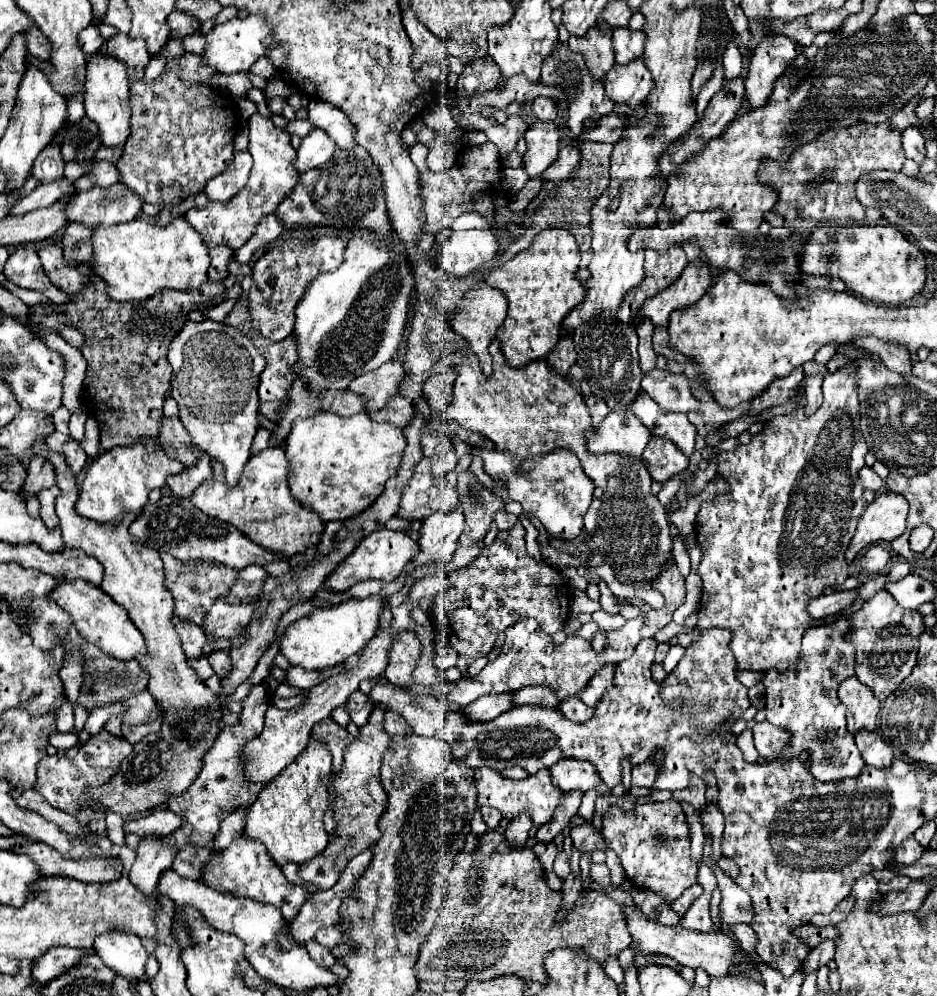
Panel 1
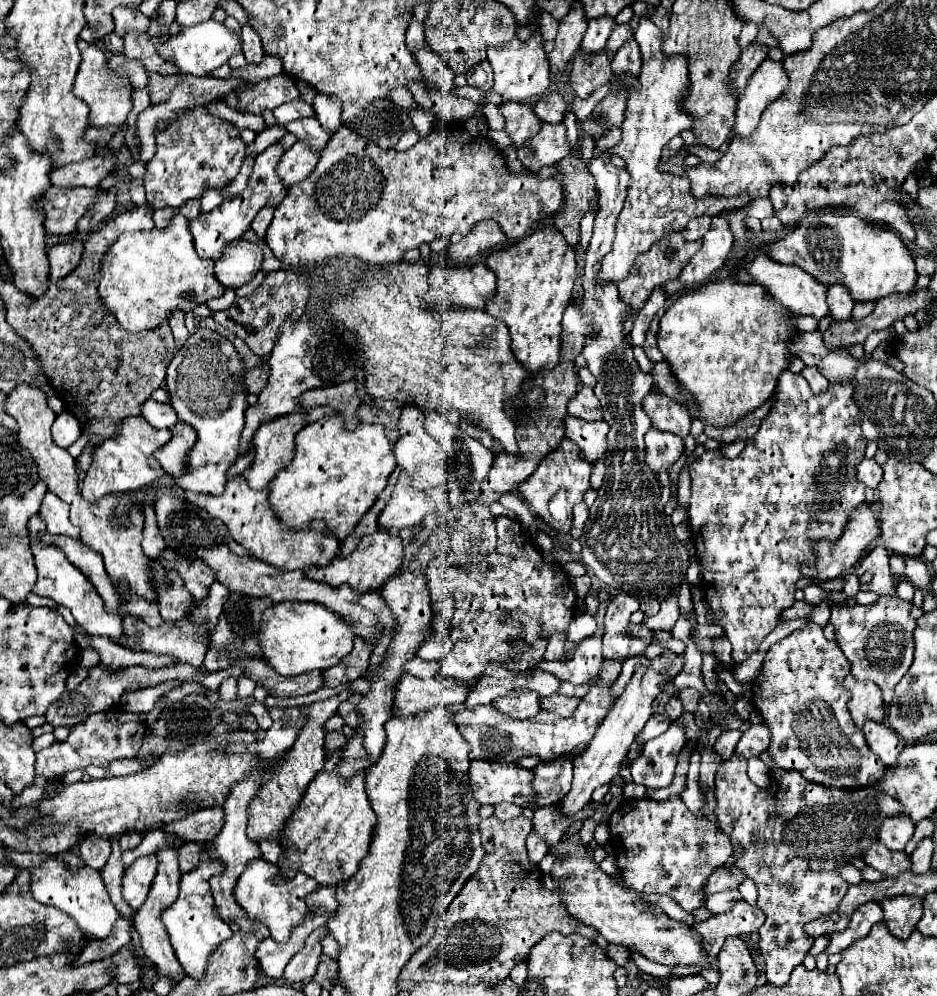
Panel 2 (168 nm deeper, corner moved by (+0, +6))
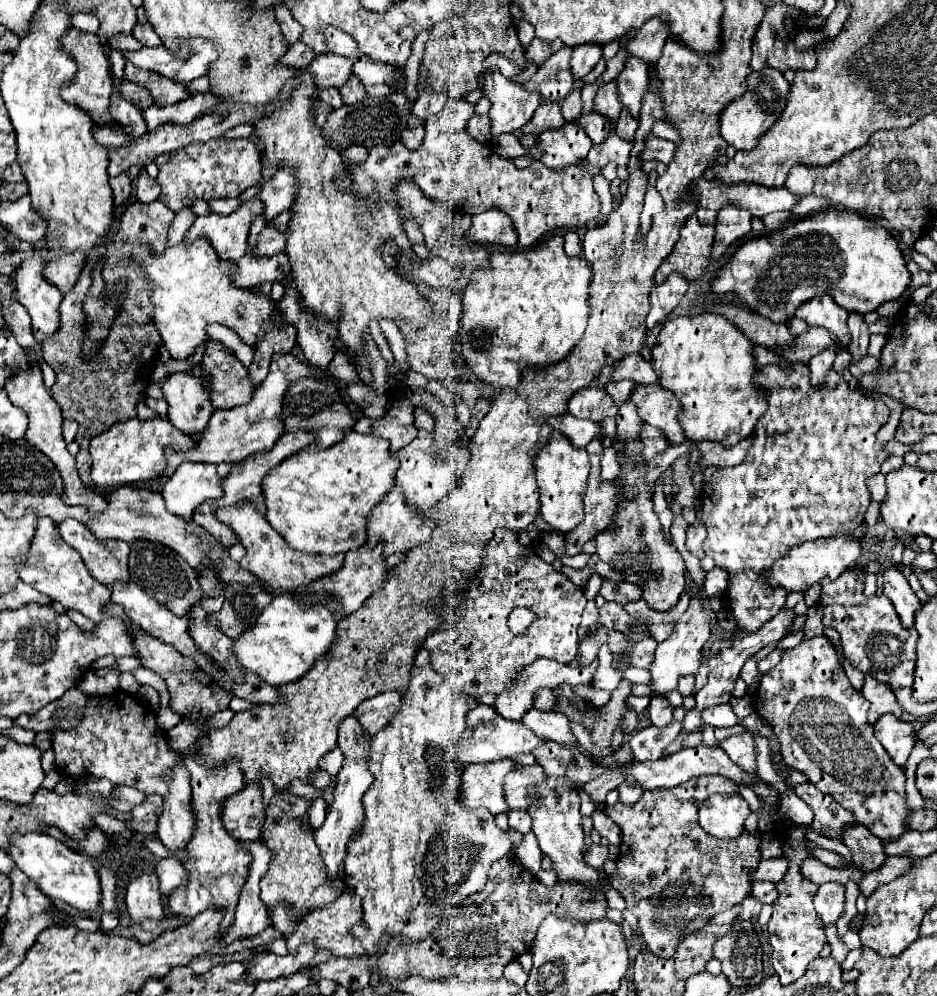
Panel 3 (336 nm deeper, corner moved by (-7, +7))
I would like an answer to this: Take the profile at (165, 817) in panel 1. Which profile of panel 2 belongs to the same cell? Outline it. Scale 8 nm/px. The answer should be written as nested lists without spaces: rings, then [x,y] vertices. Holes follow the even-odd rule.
[[[208,807],[194,811],[184,819],[164,823],[160,827],[168,833],[184,835],[188,841],[196,841],[204,845],[208,839],[212,839],[212,835],[216,835],[216,831],[220,831],[220,819],[222,819],[220,807],[212,807],[212,809]]]

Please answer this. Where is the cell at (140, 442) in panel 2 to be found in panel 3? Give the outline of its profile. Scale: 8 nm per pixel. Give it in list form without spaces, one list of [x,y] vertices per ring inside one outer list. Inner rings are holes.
[[[153,416],[149,420],[131,418],[127,422],[119,422],[111,426],[107,432],[91,440],[91,446],[89,446],[89,452],[93,458],[91,478],[99,488],[119,488],[131,482],[157,478],[165,466],[163,452],[167,446],[187,450],[189,446],[195,446],[195,438],[177,430],[167,420],[167,416]]]

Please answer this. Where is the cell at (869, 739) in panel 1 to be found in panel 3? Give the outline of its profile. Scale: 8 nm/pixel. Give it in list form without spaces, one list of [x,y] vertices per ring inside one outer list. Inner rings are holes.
[[[887,714],[879,718],[873,728],[875,728],[875,738],[883,744],[891,760],[897,766],[903,766],[913,750],[913,740],[915,740],[913,724],[903,722],[893,714]]]

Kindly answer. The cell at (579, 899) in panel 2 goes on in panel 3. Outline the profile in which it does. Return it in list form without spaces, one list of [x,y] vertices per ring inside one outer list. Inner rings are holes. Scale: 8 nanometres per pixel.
[[[547,776],[539,784],[529,786],[529,794],[537,796],[535,802],[529,804],[527,812],[533,818],[533,834],[539,842],[539,848],[543,854],[547,854],[553,862],[553,870],[559,874],[559,880],[575,880],[587,886],[595,886],[597,890],[603,890],[599,872],[585,866],[583,862],[583,828],[581,828],[581,812],[579,812],[579,794],[569,778],[557,778],[557,776]]]

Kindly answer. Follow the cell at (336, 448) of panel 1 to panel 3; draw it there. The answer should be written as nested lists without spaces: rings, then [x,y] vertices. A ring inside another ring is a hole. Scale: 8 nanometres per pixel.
[[[347,430],[345,438],[335,446],[317,450],[315,444],[311,444],[289,456],[285,462],[275,466],[267,478],[263,478],[263,498],[267,508],[265,518],[293,550],[305,554],[345,554],[349,550],[357,550],[367,542],[367,518],[393,488],[397,468],[399,464],[389,458],[387,440]]]

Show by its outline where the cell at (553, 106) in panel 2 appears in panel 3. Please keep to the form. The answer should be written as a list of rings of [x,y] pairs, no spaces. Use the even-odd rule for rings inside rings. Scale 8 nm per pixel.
[[[573,90],[561,104],[561,110],[563,110],[563,116],[565,116],[565,122],[575,122],[579,116],[581,116],[581,110],[583,110],[583,102],[581,102],[581,92],[579,90]]]

